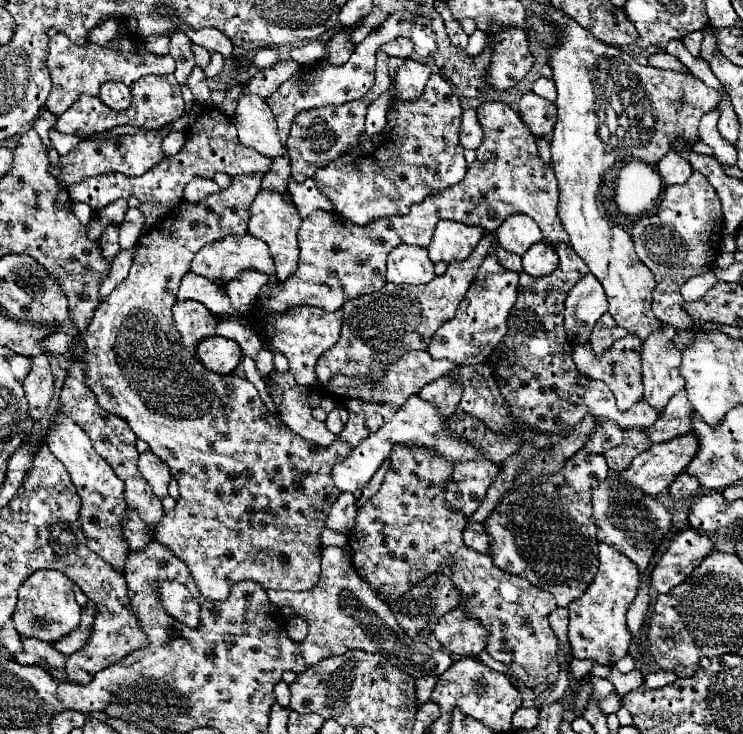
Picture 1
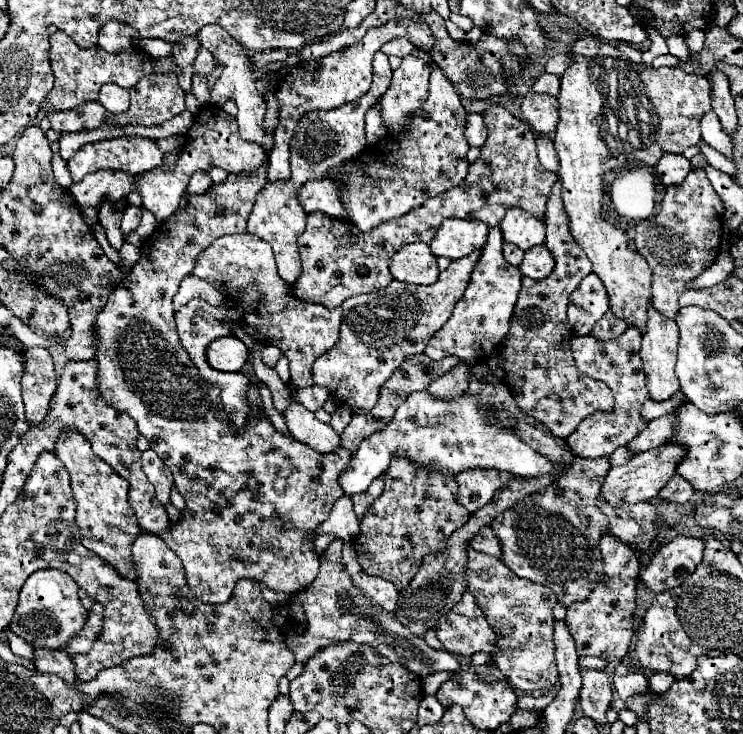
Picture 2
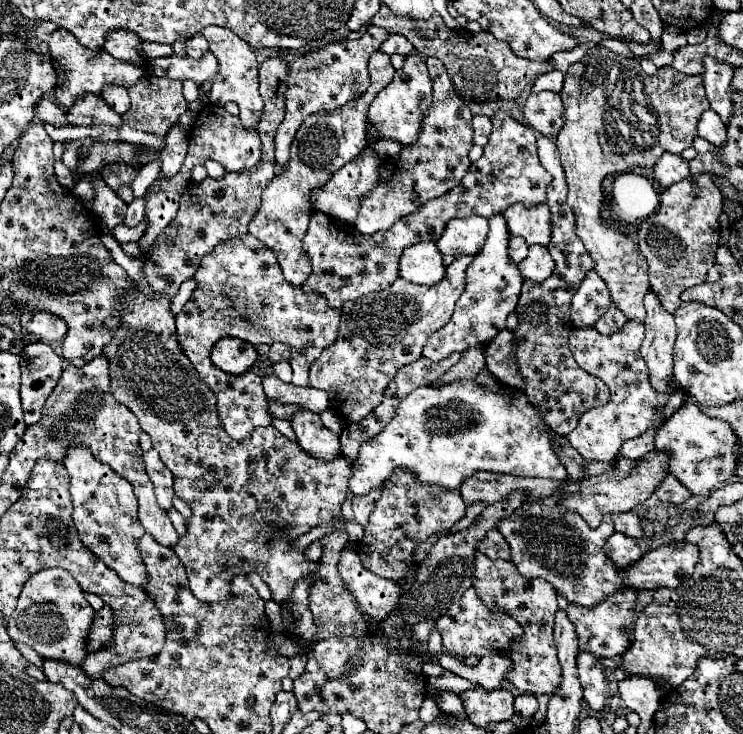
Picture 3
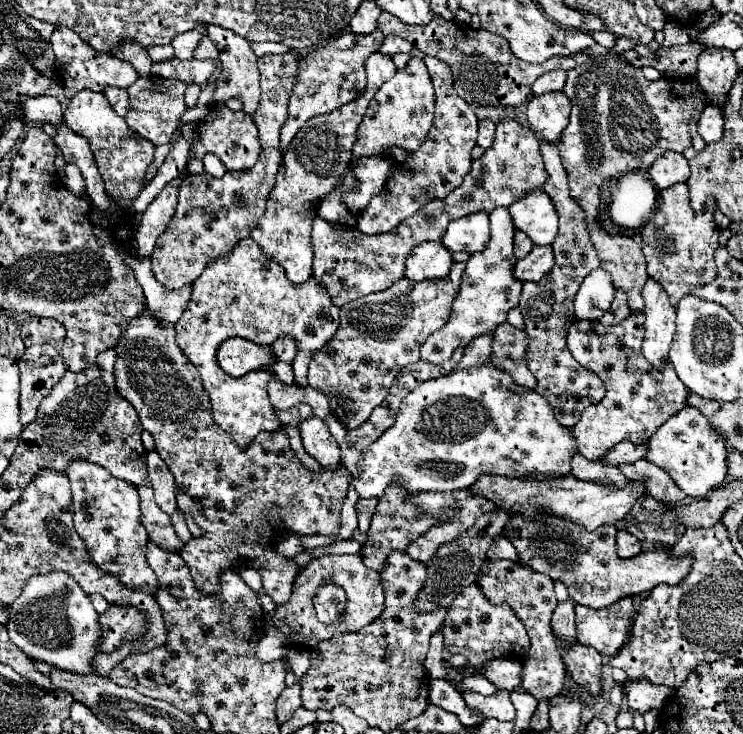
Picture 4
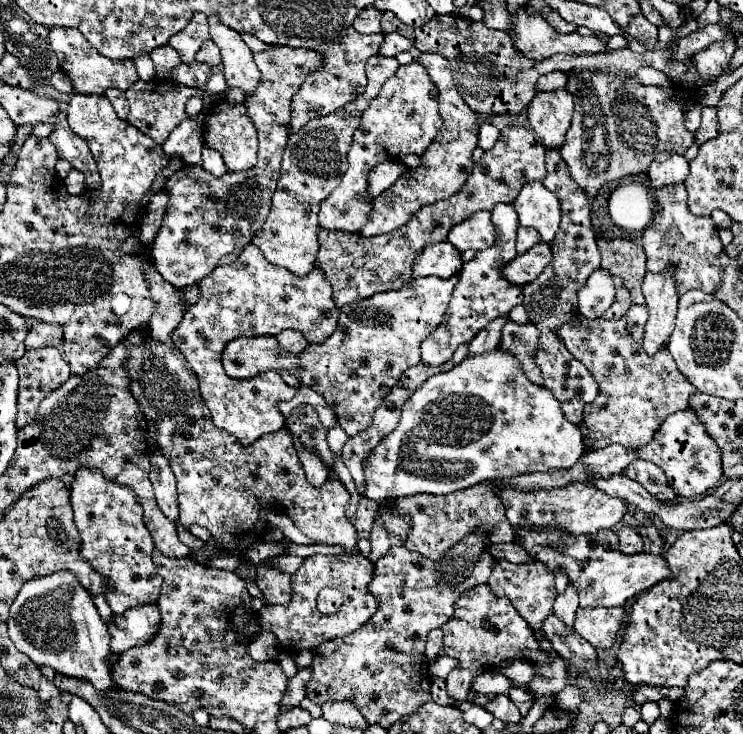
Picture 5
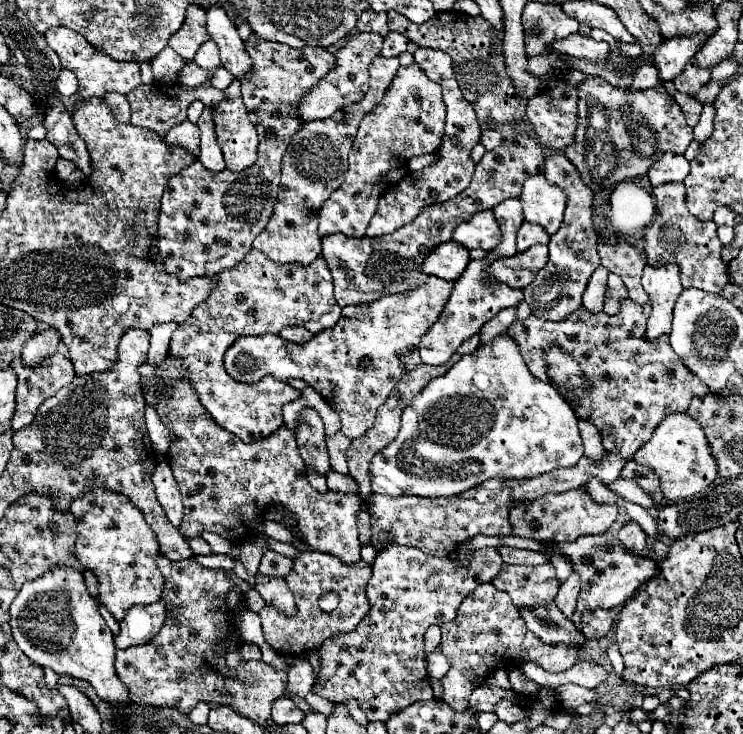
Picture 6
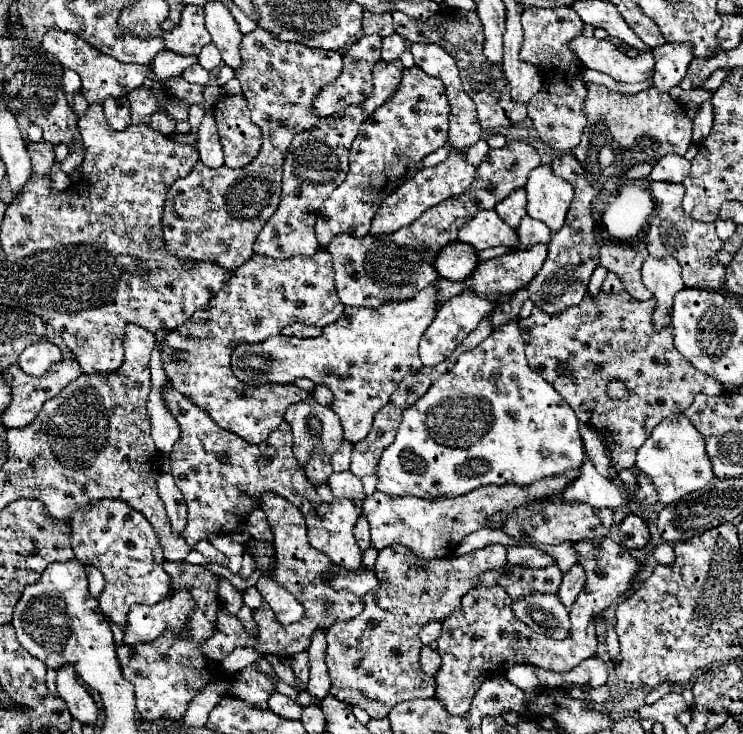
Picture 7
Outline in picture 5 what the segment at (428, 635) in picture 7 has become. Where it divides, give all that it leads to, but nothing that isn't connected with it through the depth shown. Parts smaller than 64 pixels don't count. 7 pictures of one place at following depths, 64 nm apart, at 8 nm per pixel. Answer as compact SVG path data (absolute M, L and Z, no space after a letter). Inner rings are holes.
M432 630L430 636L428 636L428 642L426 642L426 658L428 662L434 662L438 656L440 656L440 650L442 650L442 630Z

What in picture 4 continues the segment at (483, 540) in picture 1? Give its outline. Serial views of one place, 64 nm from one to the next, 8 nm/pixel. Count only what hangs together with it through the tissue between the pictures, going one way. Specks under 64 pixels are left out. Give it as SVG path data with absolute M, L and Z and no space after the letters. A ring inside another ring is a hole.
M496 536L496 540L492 540L492 544L488 546L486 556L490 560L498 560L498 558L506 558L506 560L512 560L512 562L518 560L516 548L512 546L512 542L506 536Z

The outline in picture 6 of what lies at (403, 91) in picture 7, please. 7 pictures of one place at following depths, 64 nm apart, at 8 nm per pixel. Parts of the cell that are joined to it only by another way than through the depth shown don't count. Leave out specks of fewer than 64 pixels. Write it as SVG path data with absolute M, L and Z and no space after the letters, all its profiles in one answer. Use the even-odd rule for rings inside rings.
M418 64L400 68L382 102L360 122L358 134L348 154L350 166L344 182L320 208L320 220L326 222L320 222L318 234L326 236L342 232L346 236L364 236L368 220L376 212L378 198L386 192L386 172L406 166L406 158L410 160L412 156L434 152L444 136L444 116L446 108L440 86L432 82L424 70L418 68Z

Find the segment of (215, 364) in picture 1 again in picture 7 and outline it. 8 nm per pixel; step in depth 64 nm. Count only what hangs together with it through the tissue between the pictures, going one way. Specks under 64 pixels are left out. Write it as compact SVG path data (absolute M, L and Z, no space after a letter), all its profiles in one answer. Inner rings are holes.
M436 282L428 284L428 288L410 300L388 302L380 308L346 306L340 320L324 326L318 338L300 340L278 334L254 344L242 342L232 352L232 372L248 386L268 382L290 384L296 378L308 378L316 386L328 386L334 395L331 408L340 416L344 438L358 442L368 434L374 414L390 400L390 394L398 388L402 378L422 368L418 342L438 312L434 286Z

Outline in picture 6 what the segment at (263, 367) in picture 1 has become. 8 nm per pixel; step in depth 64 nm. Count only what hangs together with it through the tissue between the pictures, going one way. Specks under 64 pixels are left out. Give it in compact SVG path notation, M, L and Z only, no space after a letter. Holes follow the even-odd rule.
M288 326L278 336L288 340L288 342L294 342L294 344L306 344L308 340L312 340L312 334L306 328L300 328L300 326Z

